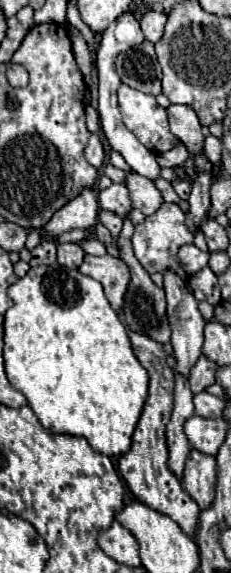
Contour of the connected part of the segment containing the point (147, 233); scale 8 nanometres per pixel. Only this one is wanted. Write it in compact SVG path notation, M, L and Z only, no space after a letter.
M164 202L158 212L147 216L143 223L135 226L132 246L136 258L140 260L140 264L142 264L150 274L162 272L162 270L166 270L166 268L172 268L172 270L176 270L182 278L186 278L186 274L182 272L182 268L180 268L178 262L176 262L176 252L178 252L180 246L190 244L192 238L194 238L194 236L190 234L190 230L186 230L184 212L180 210L180 206L178 206L178 204L168 204L168 202Z

